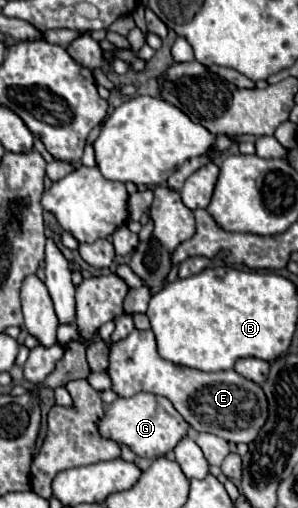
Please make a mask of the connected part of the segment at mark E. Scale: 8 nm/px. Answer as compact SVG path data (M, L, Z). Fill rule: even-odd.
M133 329L127 339L109 349L109 375L113 391L119 397L131 397L141 391L163 395L195 431L219 435L229 443L253 443L267 421L267 399L257 383L241 377L233 369L205 373L165 361L157 351L157 341L151 331Z

